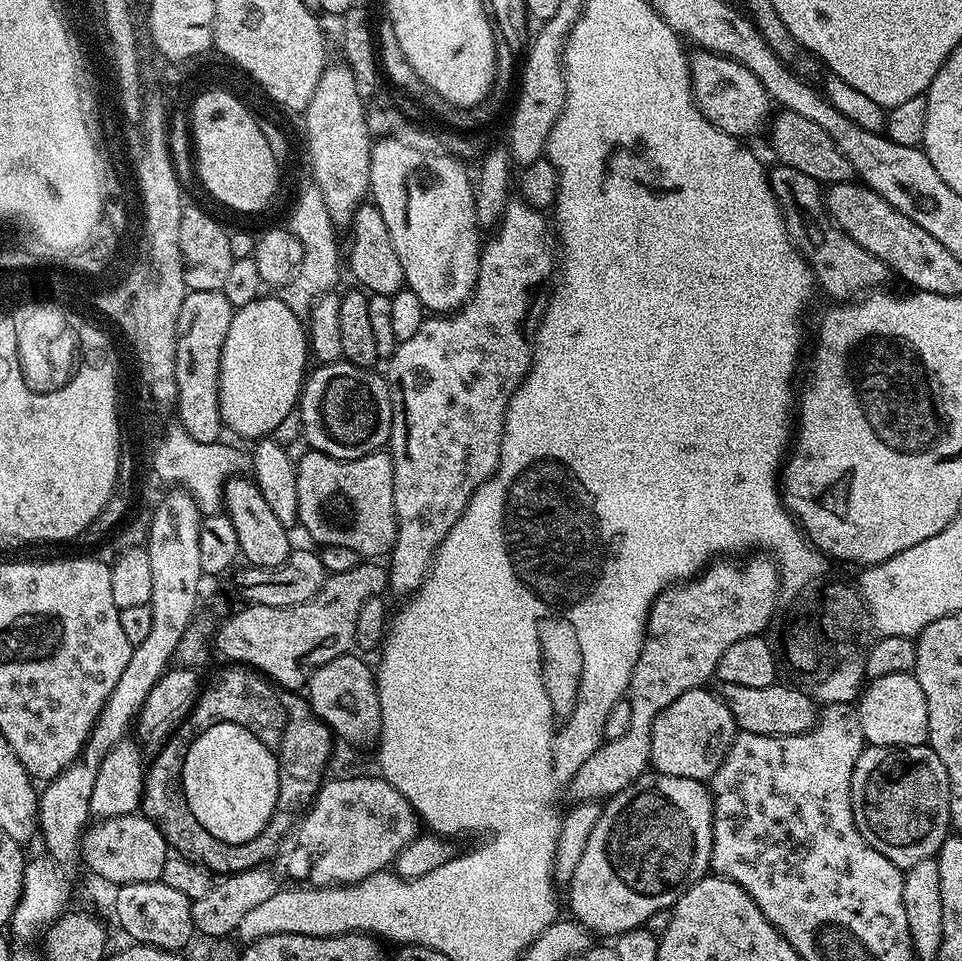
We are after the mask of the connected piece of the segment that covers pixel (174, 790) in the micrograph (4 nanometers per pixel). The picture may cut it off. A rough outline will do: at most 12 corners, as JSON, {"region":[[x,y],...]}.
{"region":[[224,666],[144,774],[142,814],[177,856],[239,877],[242,844],[204,831],[180,775],[190,746],[230,722],[282,742],[280,692]]}

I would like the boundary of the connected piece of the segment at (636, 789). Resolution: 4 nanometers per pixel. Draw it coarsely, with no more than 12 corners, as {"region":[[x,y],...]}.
{"region":[[649,770],[601,807],[566,888],[615,938],[711,863],[712,794]]}

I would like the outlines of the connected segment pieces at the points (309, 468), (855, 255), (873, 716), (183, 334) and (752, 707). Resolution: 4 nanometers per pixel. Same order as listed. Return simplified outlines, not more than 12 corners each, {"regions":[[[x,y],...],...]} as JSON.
{"regions":[[[387,451],[296,460],[298,524],[384,558],[396,541]],[[768,172],[788,236],[819,291],[844,302],[890,269],[828,213],[810,174]],[[911,672],[871,681],[858,697],[874,748],[928,742],[926,694]],[[223,290],[189,291],[178,310],[175,415],[214,443],[222,342]],[[720,684],[737,729],[808,732],[818,707],[800,688]]]}

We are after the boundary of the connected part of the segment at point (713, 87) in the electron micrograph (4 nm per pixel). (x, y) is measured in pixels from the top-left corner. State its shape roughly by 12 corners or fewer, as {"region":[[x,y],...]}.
{"region":[[696,50],[692,96],[718,130],[752,136],[768,91],[746,66]]}

